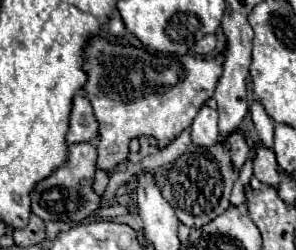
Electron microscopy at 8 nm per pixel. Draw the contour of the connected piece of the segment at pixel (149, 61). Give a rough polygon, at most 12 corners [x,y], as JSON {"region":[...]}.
{"region":[[91,36],[97,170],[133,138],[167,148],[213,96],[219,58]]}

